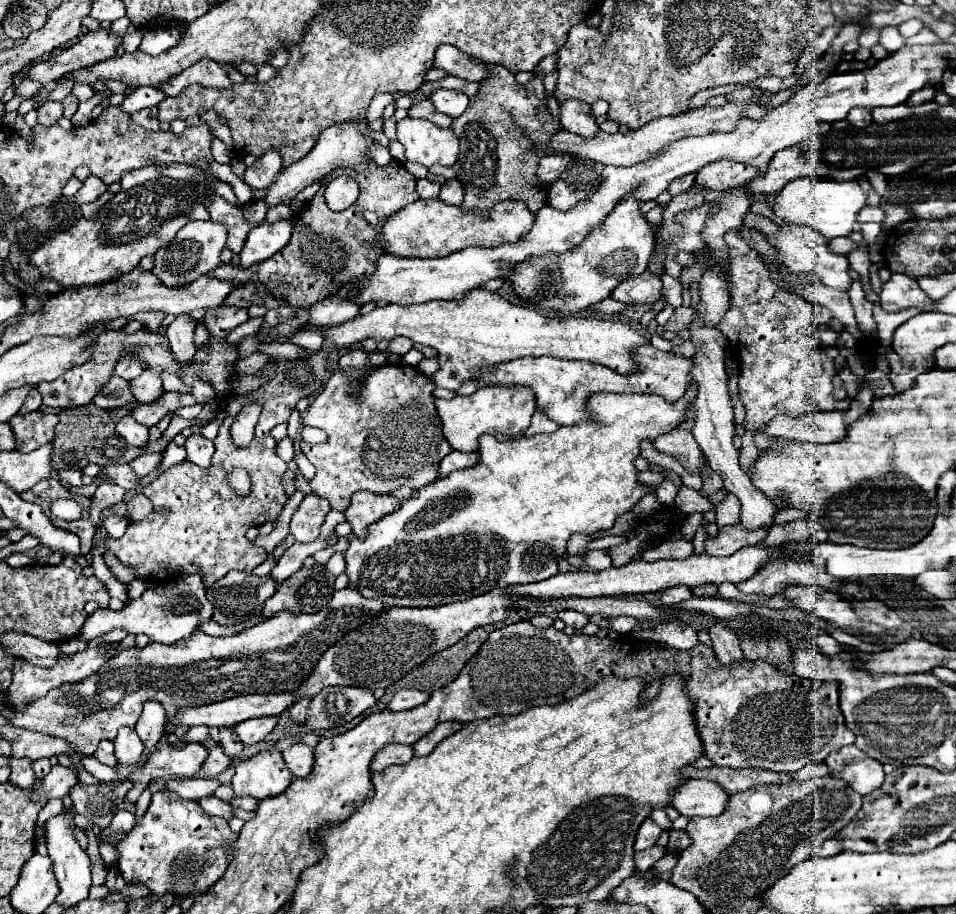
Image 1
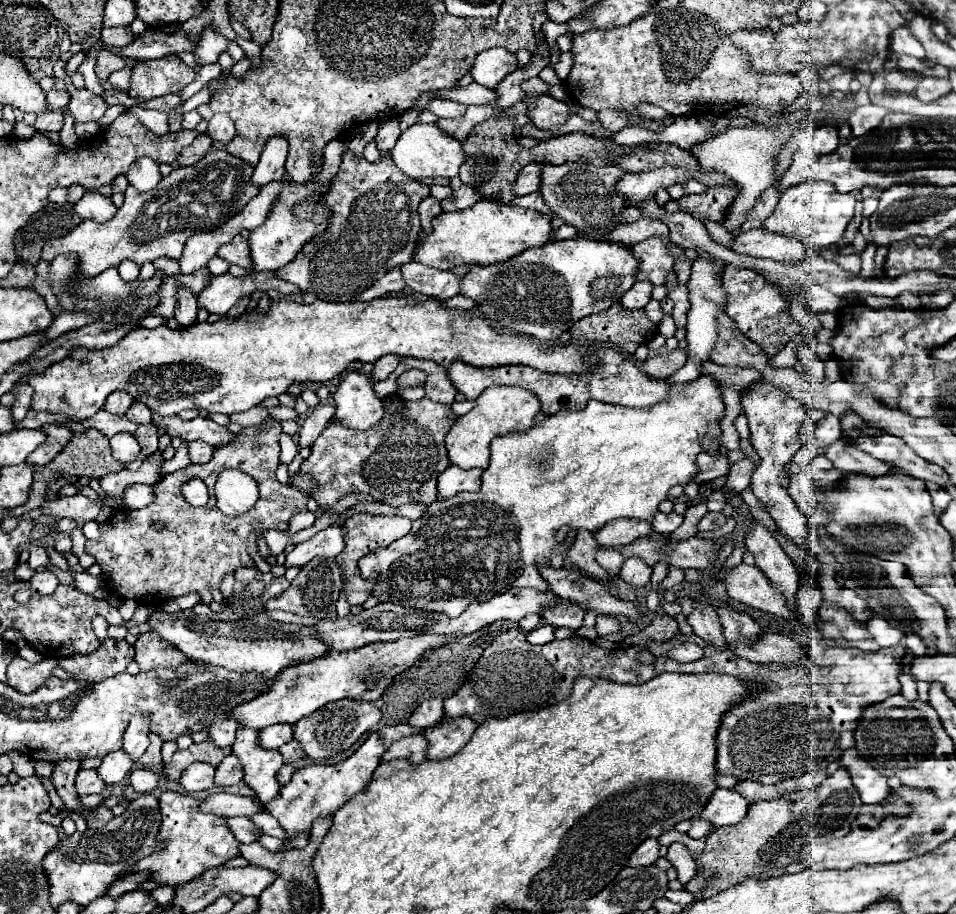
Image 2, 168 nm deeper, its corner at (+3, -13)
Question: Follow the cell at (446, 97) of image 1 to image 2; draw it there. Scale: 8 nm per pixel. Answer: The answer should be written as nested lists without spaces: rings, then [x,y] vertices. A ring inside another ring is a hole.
[[[434,98],[428,104],[428,110],[434,112],[436,116],[440,116],[440,118],[458,118],[458,116],[464,116],[466,108],[468,108],[466,104],[458,104],[458,102],[444,100],[444,98]]]

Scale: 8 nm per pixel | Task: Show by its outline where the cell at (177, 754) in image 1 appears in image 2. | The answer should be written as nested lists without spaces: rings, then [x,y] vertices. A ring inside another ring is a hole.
[[[196,762],[192,766],[188,766],[182,776],[180,776],[180,786],[186,792],[204,792],[204,790],[212,790],[214,784],[214,772],[216,768],[204,762]]]

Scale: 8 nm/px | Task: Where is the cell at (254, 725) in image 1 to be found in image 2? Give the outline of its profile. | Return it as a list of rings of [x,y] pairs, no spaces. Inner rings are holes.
[[[274,724],[264,730],[260,730],[260,746],[278,750],[282,744],[288,744],[294,738],[294,726],[292,724]]]

